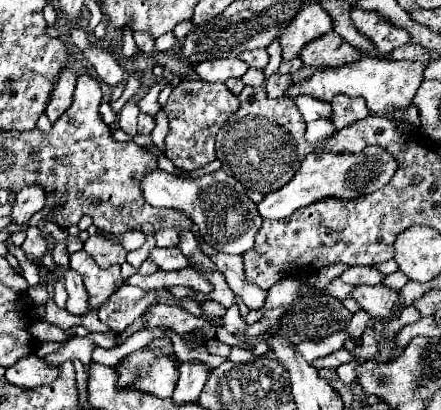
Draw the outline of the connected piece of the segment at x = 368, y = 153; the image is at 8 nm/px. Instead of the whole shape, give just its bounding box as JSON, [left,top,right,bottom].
[257,146,399,220]

